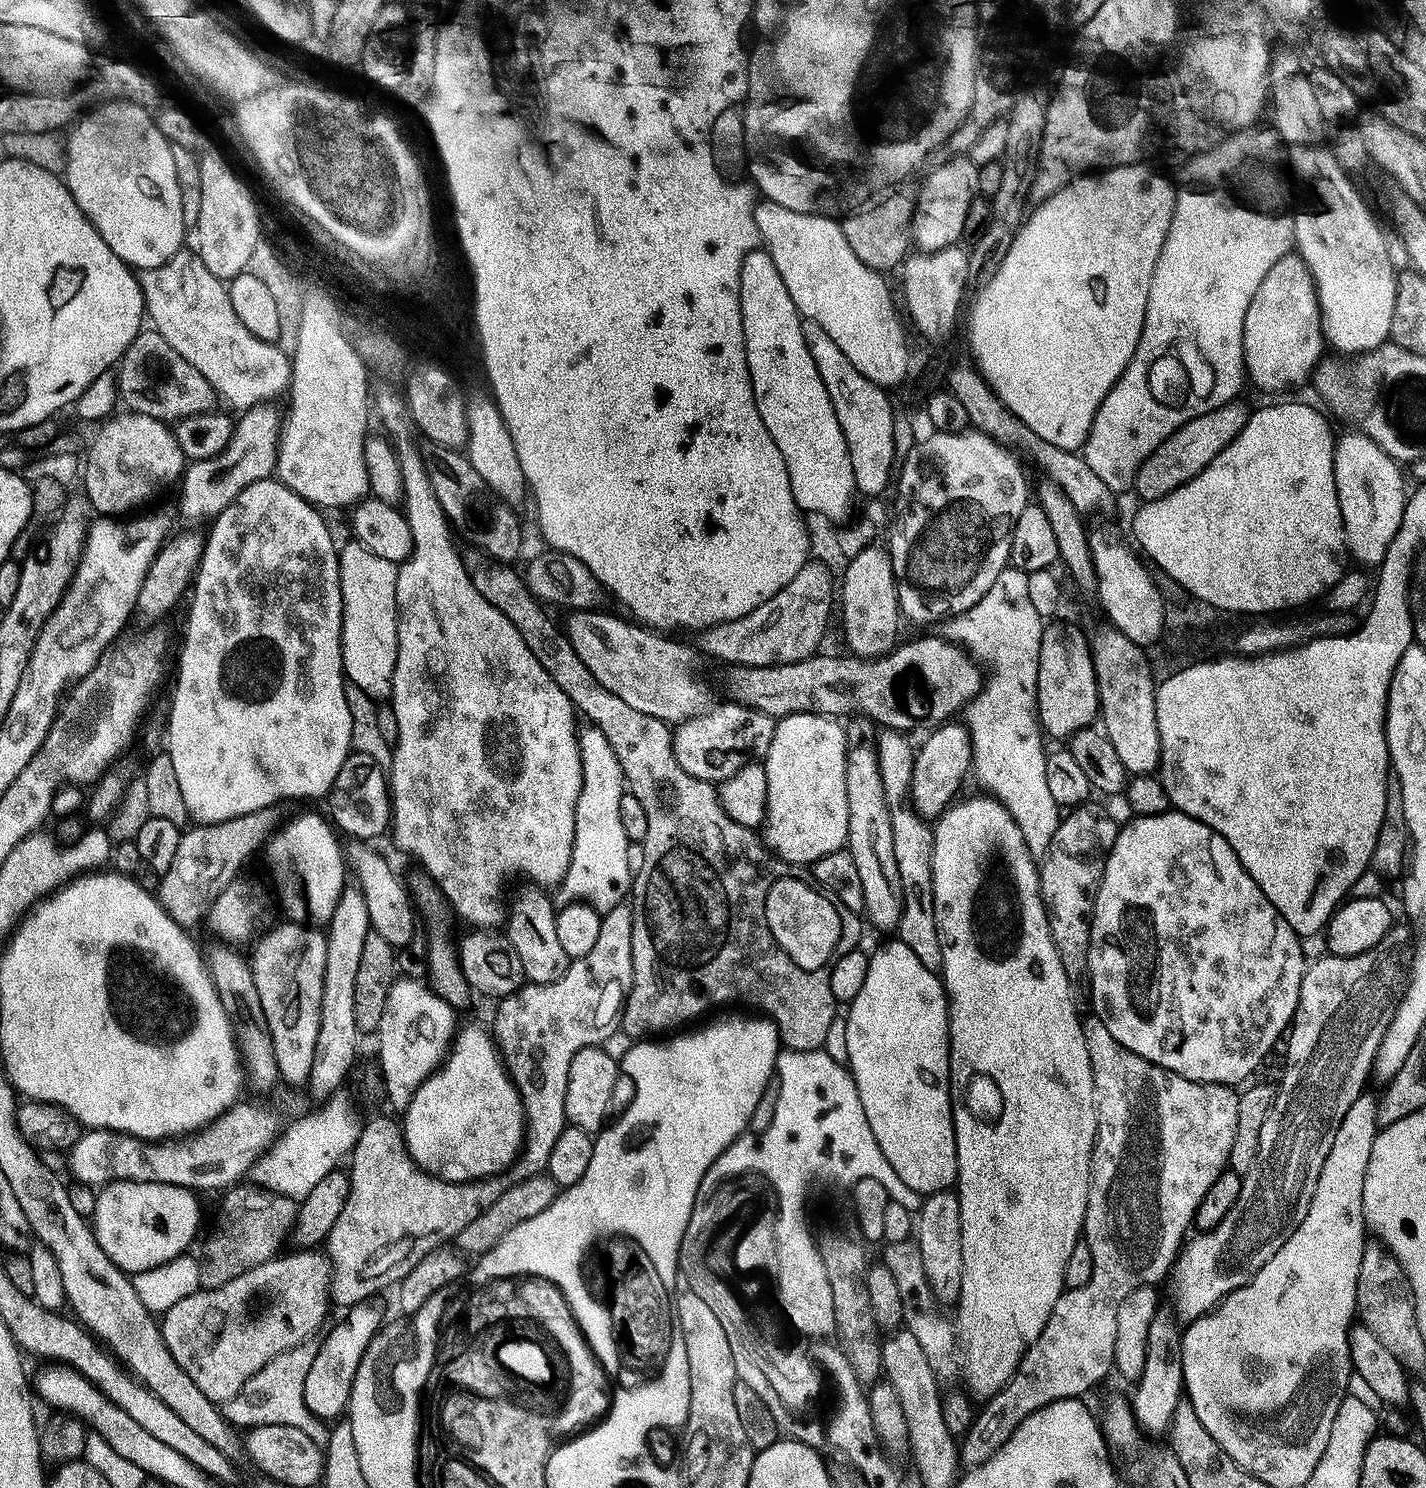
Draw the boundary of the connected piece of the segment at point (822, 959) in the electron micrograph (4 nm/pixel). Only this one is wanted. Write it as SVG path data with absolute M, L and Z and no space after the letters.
M789 876L776 879L767 891L766 922L776 944L800 969L821 971L833 959L841 937L841 919L835 901L811 883Z

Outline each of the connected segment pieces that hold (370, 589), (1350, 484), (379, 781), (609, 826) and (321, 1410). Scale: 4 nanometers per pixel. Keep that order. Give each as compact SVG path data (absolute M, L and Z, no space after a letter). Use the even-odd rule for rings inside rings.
M351 542L339 549L342 586L342 658L347 683L377 702L392 695L396 661L396 570L397 565L378 558L368 547Z
M1352 430L1353 432L1344 432L1335 437L1334 447L1332 449L1332 458L1334 460L1334 486L1338 494L1338 506L1342 510L1342 522L1344 523L1344 538L1348 542L1348 554L1354 561L1357 560L1357 565L1368 566L1364 564L1372 564L1378 566L1386 558L1386 550L1390 546L1390 542L1394 542L1394 534L1398 534L1398 526L1402 522L1402 514L1404 513L1404 501L1406 499L1406 487L1404 488L1404 476L1400 473L1401 465L1392 457L1388 456L1374 443L1368 435L1359 430Z
M353 751L342 762L342 770L338 770L338 778L334 778L334 786L329 790L326 803L327 815L331 823L341 833L352 836L356 842L372 842L375 836L380 836L390 824L390 789L387 775L367 754Z
M595 726L586 727L578 732L582 790L576 803L572 857L562 888L603 914L625 903L634 879L634 864L628 861L630 841L619 817L619 799L626 792L624 775L610 742L606 742L606 734Z
M348 1310L344 1320L340 1320L328 1333L323 1333L318 1354L314 1354L314 1363L310 1366L310 1374L306 1376L306 1406L319 1420L335 1421L345 1415L348 1401L352 1398L354 1378L358 1374L358 1366L370 1346L370 1342L386 1319L380 1312L360 1312L364 1310Z

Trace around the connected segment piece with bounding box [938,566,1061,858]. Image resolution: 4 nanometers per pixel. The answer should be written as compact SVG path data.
M1011 566L1004 568L1002 574L994 578L990 590L986 590L986 594L982 594L982 598L978 598L978 602L974 602L970 610L948 617L939 625L938 632L944 639L960 645L981 665L993 664L990 678L985 679L980 692L962 712L963 723L971 734L972 774L973 777L976 776L985 793L1006 806L1018 824L1032 856L1042 858L1048 852L1061 818L1057 810L1058 804L1054 802L1047 788L1047 751L1042 744L1044 736L1036 714L1038 654L1046 624L1030 603L1028 575L1029 573Z

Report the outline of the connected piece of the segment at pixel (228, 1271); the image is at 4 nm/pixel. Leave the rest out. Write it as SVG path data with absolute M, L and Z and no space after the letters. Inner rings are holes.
M251 1182L228 1188L222 1197L224 1201L221 1202L220 1209L216 1212L216 1221L213 1222L212 1229L204 1240L204 1249L198 1252L201 1289L217 1288L238 1278L238 1274L246 1274L246 1270L254 1270L254 1266L262 1266L262 1262L275 1260L283 1249L280 1247L291 1237L292 1227L296 1224L297 1201L265 1188L257 1188Z

